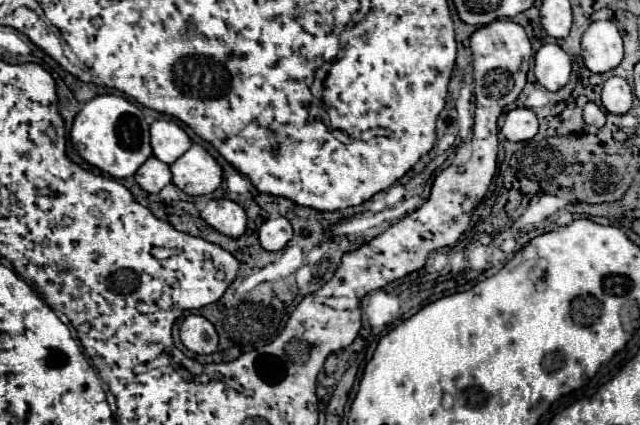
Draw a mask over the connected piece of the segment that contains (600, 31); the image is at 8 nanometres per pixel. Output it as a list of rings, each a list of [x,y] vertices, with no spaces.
[[[592,22],[582,36],[582,60],[592,74],[604,74],[622,62],[622,36],[614,22]]]

